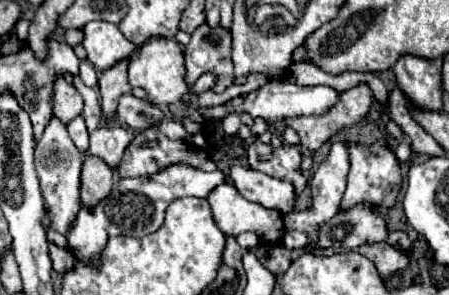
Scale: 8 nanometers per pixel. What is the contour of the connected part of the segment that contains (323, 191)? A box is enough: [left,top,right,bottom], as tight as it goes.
[284,141,350,239]

